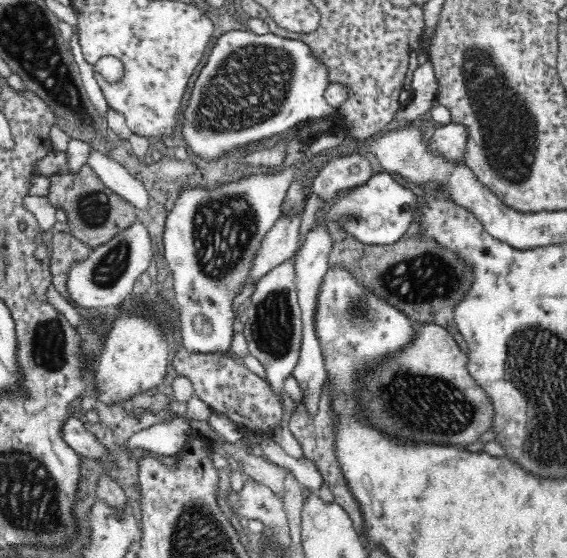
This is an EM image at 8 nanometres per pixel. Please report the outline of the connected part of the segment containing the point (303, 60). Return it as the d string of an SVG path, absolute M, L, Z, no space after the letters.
M232 28L215 39L208 61L202 68L191 93L187 109L180 114L177 138L189 153L201 160L220 160L226 154L246 148L276 134L286 132L302 121L330 117L338 113L324 99L330 79L328 69L316 59L304 39L288 39L267 34L258 35L251 30Z

